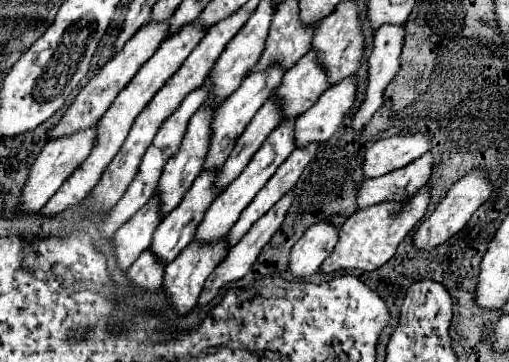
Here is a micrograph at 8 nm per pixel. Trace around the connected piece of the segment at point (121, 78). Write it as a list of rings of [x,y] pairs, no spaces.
[[[169,22],[165,24],[145,24],[143,28],[139,28],[139,32],[125,44],[125,48],[121,52],[117,52],[89,82],[87,86],[83,86],[79,90],[79,94],[75,96],[75,100],[69,104],[67,112],[63,114],[63,118],[57,122],[55,128],[51,128],[47,132],[47,140],[55,140],[61,136],[69,136],[73,132],[83,132],[85,128],[91,128],[93,124],[99,122],[99,118],[105,114],[105,110],[113,104],[115,96],[129,84],[129,80],[137,74],[137,70],[155,54],[155,50],[159,48],[161,40],[165,40],[167,36],[167,28]]]

